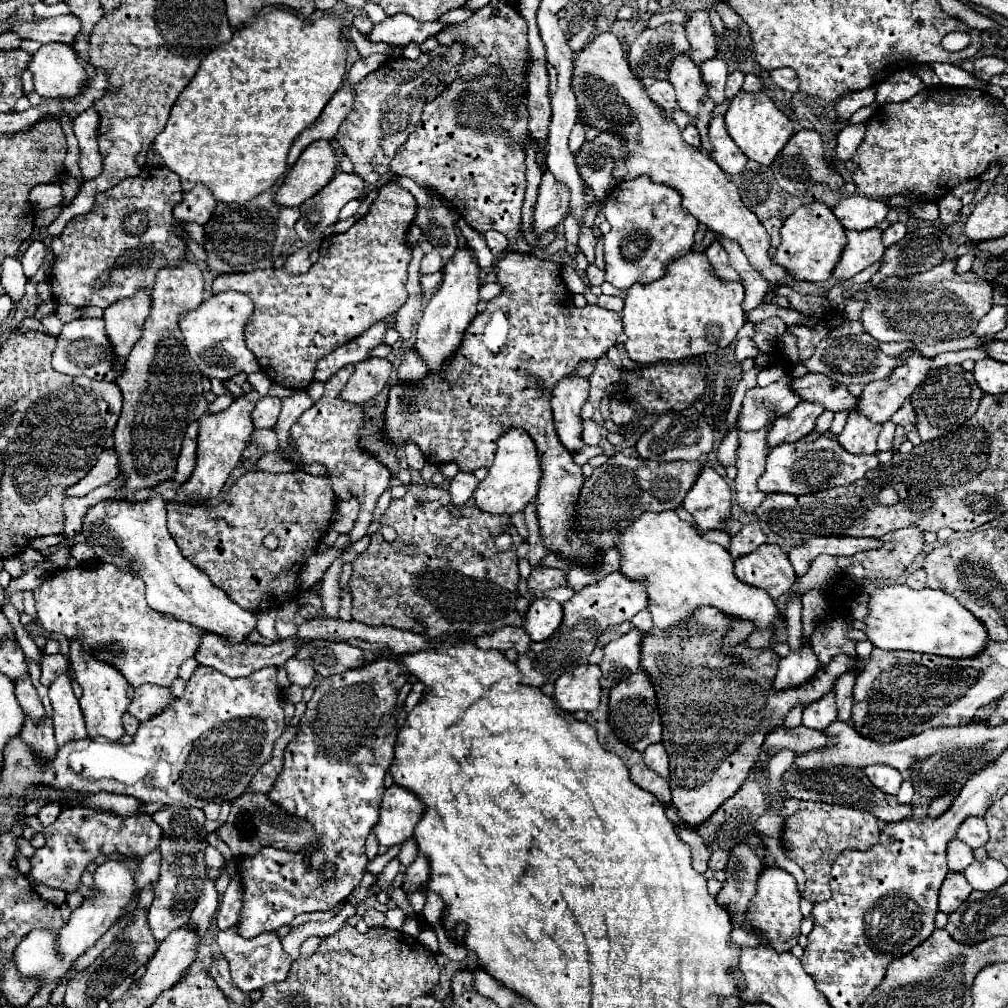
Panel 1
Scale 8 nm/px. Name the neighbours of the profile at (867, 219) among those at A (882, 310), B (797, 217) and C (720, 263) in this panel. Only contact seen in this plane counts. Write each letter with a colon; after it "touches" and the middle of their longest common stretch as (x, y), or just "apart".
A: apart
B: touches (838, 219)
C: apart

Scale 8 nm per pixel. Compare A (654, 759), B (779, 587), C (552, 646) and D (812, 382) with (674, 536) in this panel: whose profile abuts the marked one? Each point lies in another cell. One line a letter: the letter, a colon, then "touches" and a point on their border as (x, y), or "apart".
A: apart
B: touches (750, 584)
C: touches (644, 586)
D: apart

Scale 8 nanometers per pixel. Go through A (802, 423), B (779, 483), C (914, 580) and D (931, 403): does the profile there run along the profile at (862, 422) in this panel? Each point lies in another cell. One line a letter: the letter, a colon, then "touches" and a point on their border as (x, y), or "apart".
A: apart
B: touches (852, 452)
C: apart
D: apart

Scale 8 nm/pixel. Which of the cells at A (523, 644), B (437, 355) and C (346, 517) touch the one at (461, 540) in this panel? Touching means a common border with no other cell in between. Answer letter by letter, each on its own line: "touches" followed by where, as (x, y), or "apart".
A: touches (497, 629)
B: apart
C: apart

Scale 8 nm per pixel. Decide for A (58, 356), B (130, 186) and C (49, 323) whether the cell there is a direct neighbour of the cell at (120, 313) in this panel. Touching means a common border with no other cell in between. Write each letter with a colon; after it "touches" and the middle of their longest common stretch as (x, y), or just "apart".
A: touches (109, 346)
B: touches (128, 297)
C: apart

